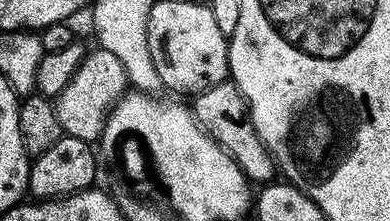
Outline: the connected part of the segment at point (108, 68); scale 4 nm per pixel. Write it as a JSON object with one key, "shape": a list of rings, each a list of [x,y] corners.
{"shape":[[[101,48],[93,49],[85,53],[74,76],[70,76],[70,84],[66,84],[66,88],[62,88],[62,92],[54,99],[58,124],[61,125],[63,133],[91,144],[99,139],[109,112],[116,105],[116,101],[124,97],[130,86],[126,68],[117,56]]]}

